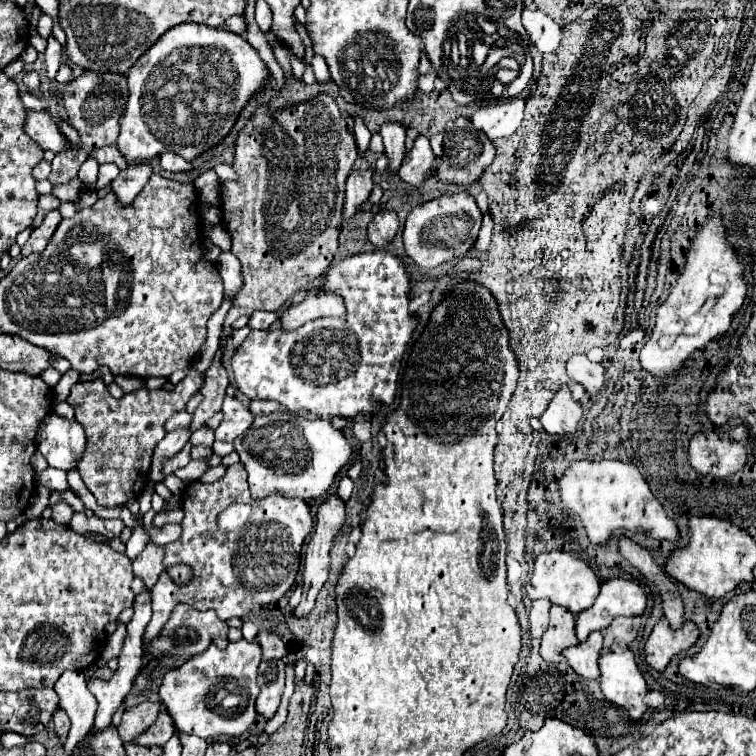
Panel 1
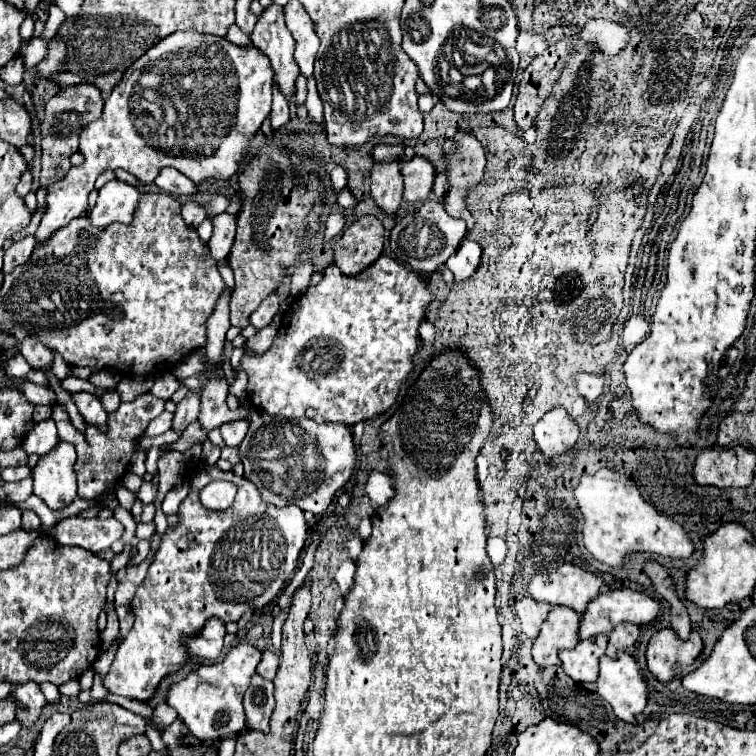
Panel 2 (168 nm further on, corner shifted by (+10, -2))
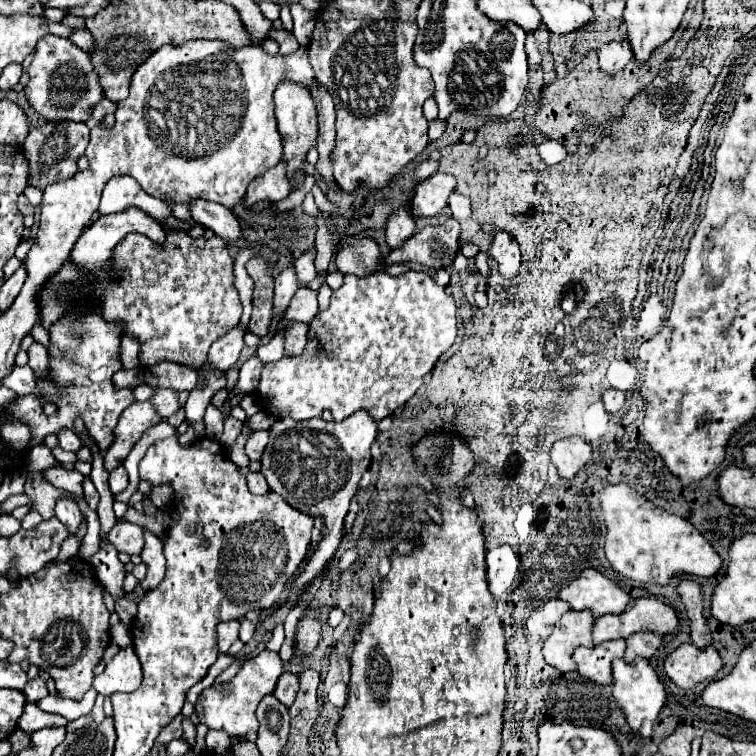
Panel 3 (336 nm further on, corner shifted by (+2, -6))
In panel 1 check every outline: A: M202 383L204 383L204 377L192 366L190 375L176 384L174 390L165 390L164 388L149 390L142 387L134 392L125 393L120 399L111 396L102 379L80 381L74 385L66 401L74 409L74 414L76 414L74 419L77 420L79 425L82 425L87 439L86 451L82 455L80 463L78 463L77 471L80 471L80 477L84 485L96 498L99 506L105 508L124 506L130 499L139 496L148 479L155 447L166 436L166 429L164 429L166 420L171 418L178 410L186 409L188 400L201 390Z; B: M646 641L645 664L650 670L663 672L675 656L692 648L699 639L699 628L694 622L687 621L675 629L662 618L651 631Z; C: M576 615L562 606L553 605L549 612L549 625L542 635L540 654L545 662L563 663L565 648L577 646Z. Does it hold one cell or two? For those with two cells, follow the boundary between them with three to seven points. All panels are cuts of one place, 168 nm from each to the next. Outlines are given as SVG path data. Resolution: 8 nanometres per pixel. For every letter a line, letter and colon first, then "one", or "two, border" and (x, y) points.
A: one
B: one
C: one

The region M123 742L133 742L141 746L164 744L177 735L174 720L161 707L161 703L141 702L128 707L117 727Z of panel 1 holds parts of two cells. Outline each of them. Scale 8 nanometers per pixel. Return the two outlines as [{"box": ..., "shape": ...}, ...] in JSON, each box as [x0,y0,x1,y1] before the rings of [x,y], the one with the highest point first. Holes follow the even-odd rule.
[{"box":[117,702,161,743],"shape":[[[141,702],[128,707],[117,727],[121,740],[125,743],[137,740],[154,725],[161,709],[161,703],[154,702]]]},{"box":[135,709,177,747],"shape":[[[161,709],[159,716],[147,732],[140,735],[135,743],[141,744],[141,746],[158,745],[164,747],[164,744],[177,735],[176,728],[174,726],[174,720],[170,717],[170,714],[165,709]]]}]

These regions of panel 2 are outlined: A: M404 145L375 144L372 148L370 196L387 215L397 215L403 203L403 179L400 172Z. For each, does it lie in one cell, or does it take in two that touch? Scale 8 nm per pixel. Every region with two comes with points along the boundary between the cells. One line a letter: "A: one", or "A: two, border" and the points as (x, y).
A: two, border (400, 159), (391, 158), (389, 160), (373, 161)

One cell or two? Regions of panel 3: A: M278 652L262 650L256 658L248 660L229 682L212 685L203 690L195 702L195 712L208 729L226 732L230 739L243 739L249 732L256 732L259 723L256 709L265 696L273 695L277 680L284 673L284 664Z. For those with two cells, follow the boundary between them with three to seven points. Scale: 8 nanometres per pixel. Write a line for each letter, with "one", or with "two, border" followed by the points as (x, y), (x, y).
A: one

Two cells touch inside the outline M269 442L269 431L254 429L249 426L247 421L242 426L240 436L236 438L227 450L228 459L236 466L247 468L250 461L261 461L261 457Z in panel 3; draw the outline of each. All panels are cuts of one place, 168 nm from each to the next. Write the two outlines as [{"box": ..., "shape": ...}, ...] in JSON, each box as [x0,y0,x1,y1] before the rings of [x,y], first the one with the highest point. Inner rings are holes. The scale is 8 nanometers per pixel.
[{"box":[227,421,255,468],"shape":[[[245,421],[240,436],[236,438],[234,444],[232,443],[227,450],[228,459],[231,460],[231,462],[234,462],[237,467],[243,466],[244,468],[247,468],[250,464],[251,460],[249,460],[249,457],[246,454],[245,445],[249,435],[253,434],[253,432],[255,432],[254,429]]]},{"box":[245,430,269,461],"shape":[[[258,430],[249,435],[245,451],[249,460],[251,461],[261,461],[261,457],[266,449],[266,446],[269,442],[269,431]]]}]

